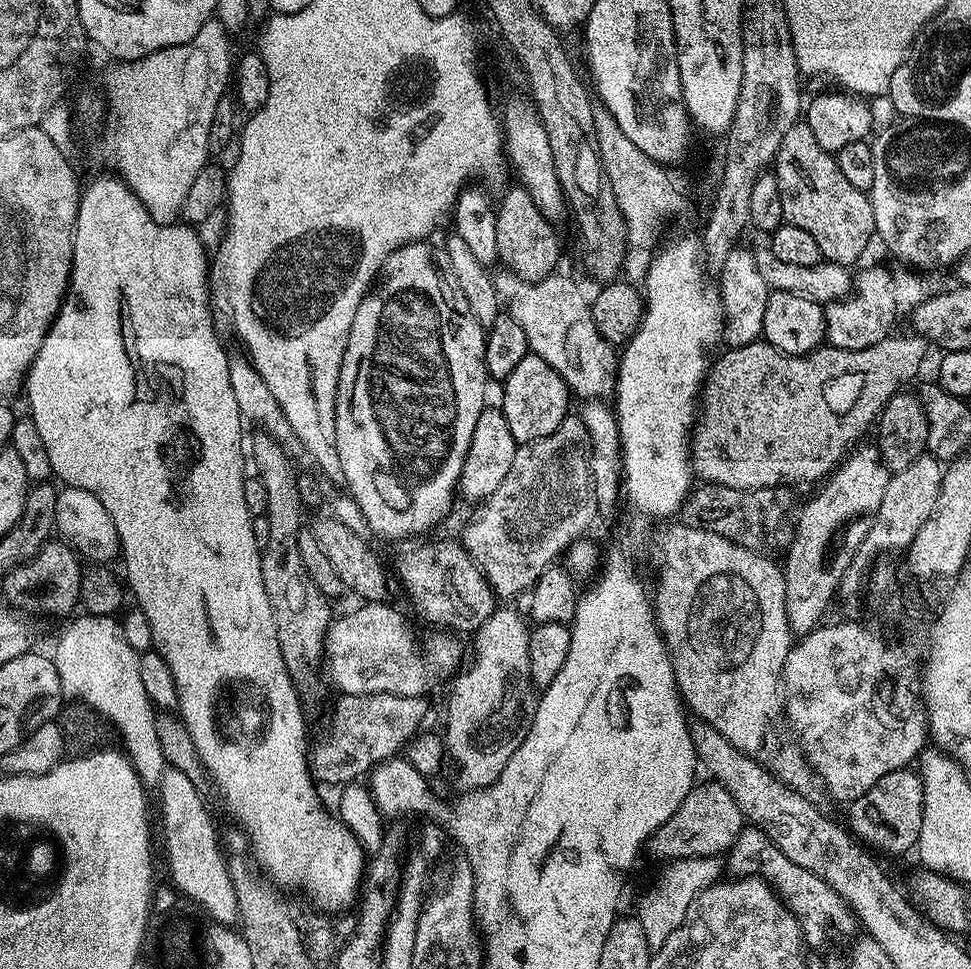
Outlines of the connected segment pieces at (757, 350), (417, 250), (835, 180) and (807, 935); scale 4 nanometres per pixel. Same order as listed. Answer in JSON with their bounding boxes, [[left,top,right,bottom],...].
[[690,334,929,490],[336,242,490,540],[774,122,876,266],[726,828,858,950]]

